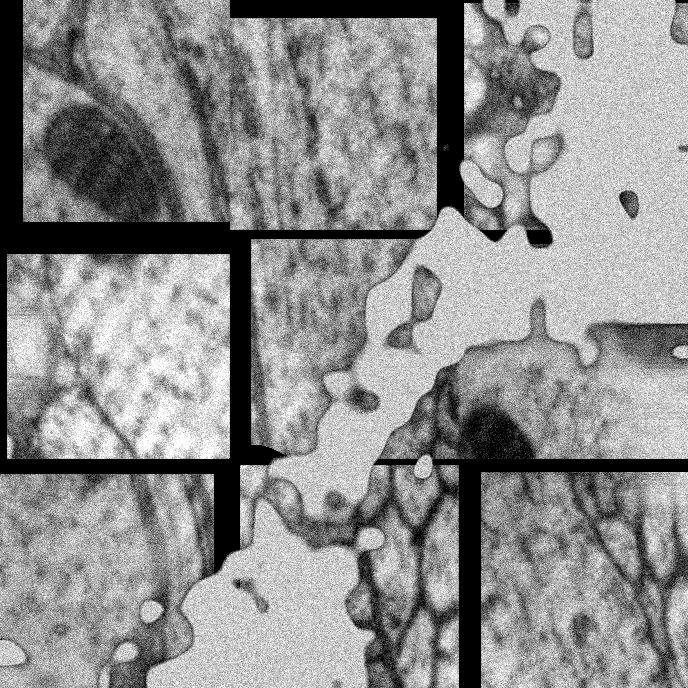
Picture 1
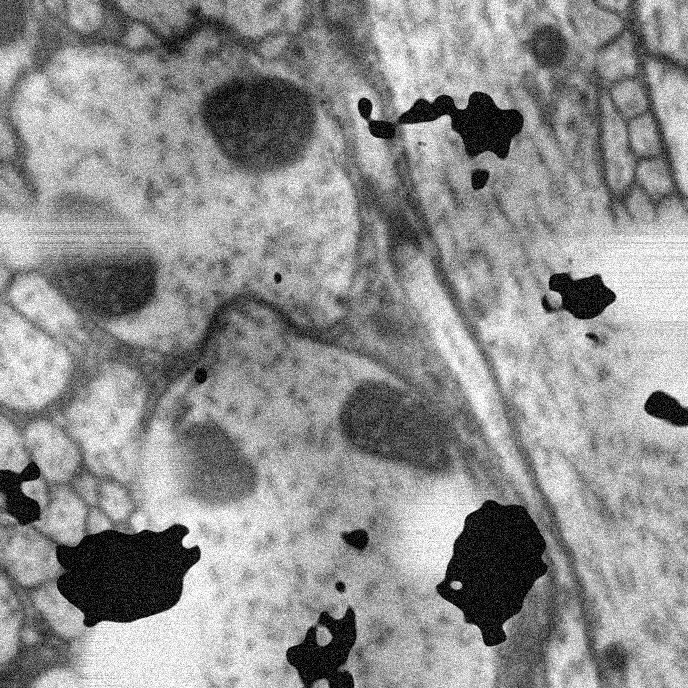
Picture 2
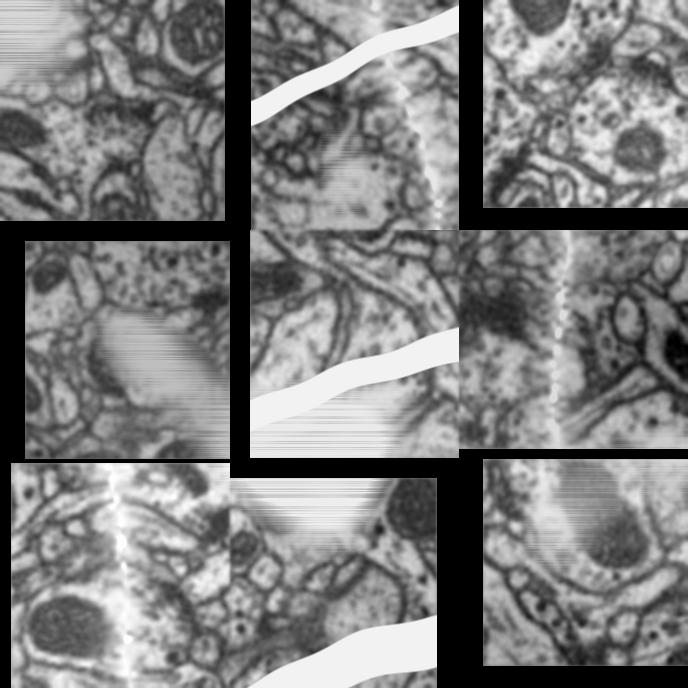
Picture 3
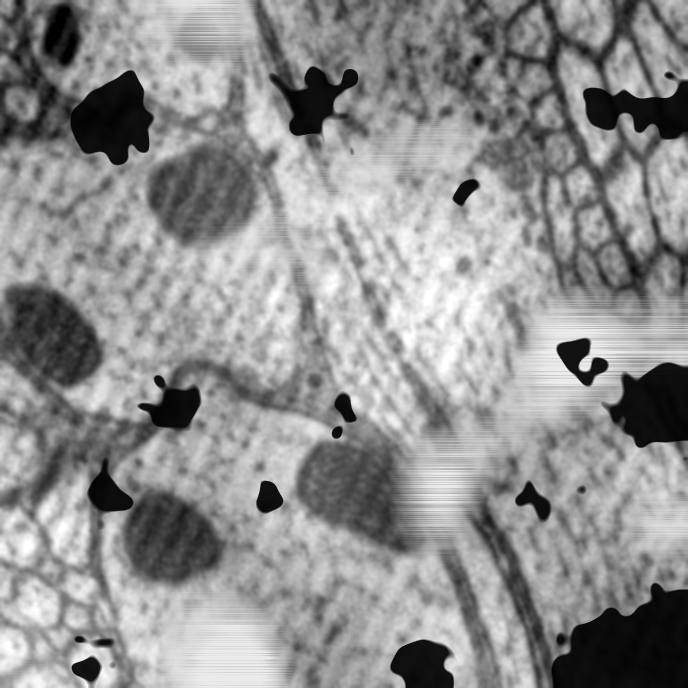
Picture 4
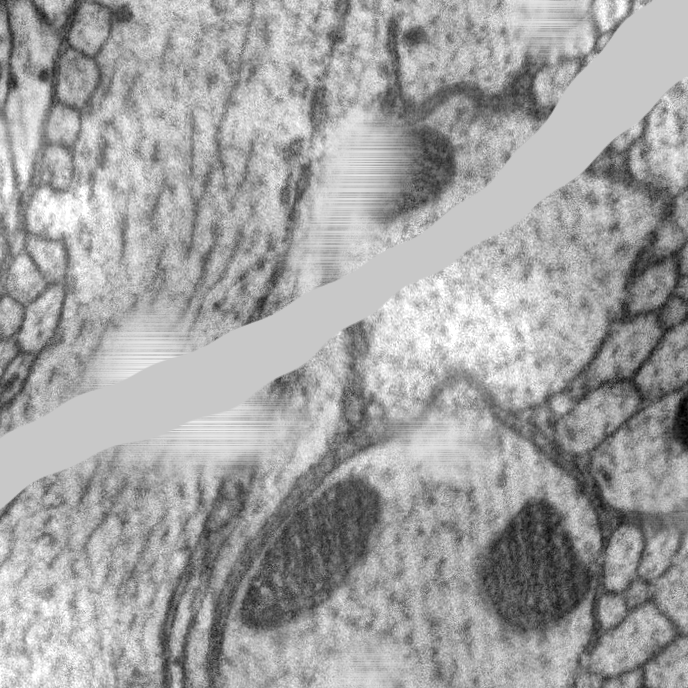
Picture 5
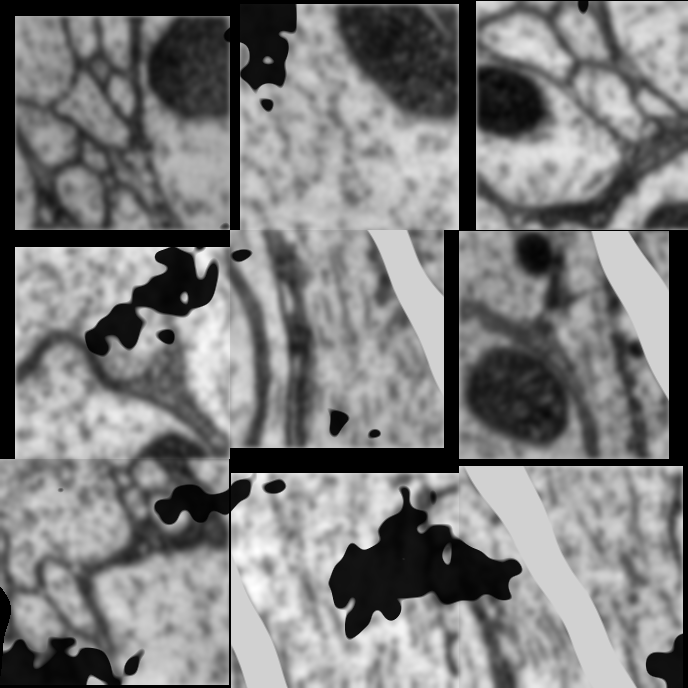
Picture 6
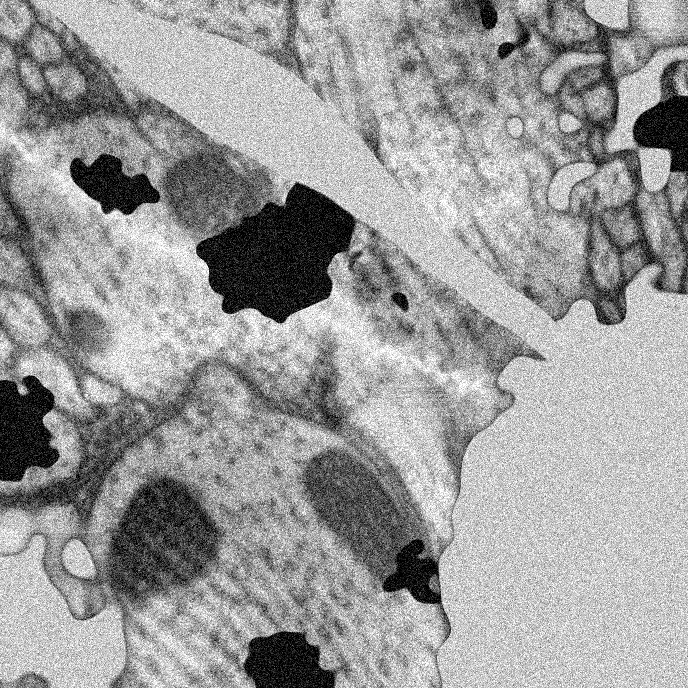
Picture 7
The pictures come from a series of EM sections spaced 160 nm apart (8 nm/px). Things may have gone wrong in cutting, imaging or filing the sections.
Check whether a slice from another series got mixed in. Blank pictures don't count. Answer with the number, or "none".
3

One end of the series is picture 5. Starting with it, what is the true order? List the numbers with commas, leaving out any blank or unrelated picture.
5, 6, 7, 1, 4, 2

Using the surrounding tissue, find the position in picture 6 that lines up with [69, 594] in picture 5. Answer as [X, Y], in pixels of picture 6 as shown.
[393, 361]

